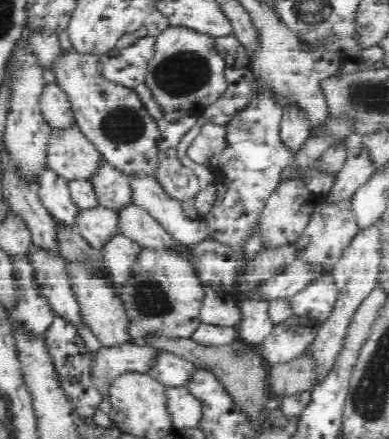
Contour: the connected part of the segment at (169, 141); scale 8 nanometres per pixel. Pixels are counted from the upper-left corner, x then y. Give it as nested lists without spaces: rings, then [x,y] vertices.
[[[175,111],[164,113],[163,117],[155,122],[157,124],[157,141],[154,142],[154,145],[157,148],[157,157],[154,161],[153,175],[157,178],[163,190],[167,192],[167,196],[179,201],[191,200],[203,187],[196,173],[179,161],[176,154],[176,147],[181,137],[195,125],[197,117],[187,112]]]

